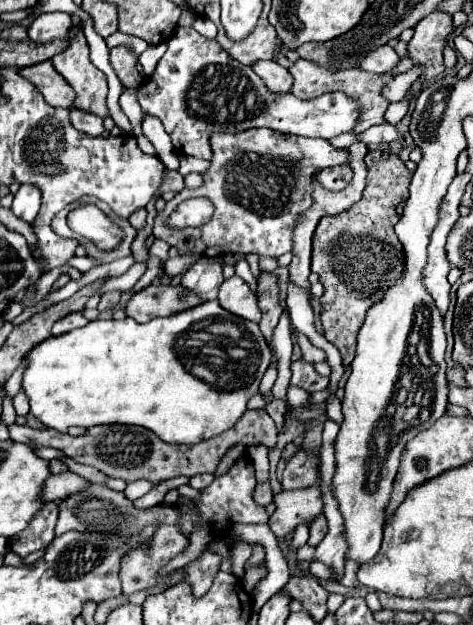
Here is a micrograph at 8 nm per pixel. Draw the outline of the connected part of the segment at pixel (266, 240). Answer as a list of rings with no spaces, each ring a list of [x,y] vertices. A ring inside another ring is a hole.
[[[267,128],[211,134],[209,144],[213,158],[205,172],[205,182],[199,188],[179,192],[167,202],[165,210],[155,216],[153,236],[177,246],[179,254],[197,252],[221,256],[257,252],[259,256],[279,258],[293,248],[293,224],[297,224],[297,214],[313,204],[313,176],[327,166],[349,164],[351,158],[347,148],[335,148],[327,140],[277,134]],[[195,196],[205,196],[213,202],[213,218],[205,222],[205,226],[173,230],[167,224],[169,214],[177,204]]]

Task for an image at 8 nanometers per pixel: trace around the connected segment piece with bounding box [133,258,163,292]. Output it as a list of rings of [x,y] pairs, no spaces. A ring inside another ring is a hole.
[[[151,258],[149,260],[149,264],[147,264],[147,270],[145,270],[145,274],[139,278],[139,282],[133,286],[133,290],[137,292],[137,290],[141,290],[141,288],[145,288],[145,286],[149,286],[157,276],[161,276],[163,274],[163,268],[161,268],[161,260],[159,258]]]

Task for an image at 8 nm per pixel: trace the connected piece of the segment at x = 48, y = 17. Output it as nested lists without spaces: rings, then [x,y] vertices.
[[[65,12],[39,14],[29,26],[29,38],[35,44],[47,44],[53,40],[65,40],[71,28],[71,16]]]

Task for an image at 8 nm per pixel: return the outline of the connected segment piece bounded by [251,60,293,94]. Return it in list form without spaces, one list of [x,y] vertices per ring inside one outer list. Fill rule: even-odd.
[[[269,60],[269,62],[255,62],[251,66],[267,84],[267,88],[275,94],[283,94],[283,92],[289,92],[291,90],[291,84],[293,84],[293,78],[291,74],[287,72],[287,68],[279,66],[277,62]]]

